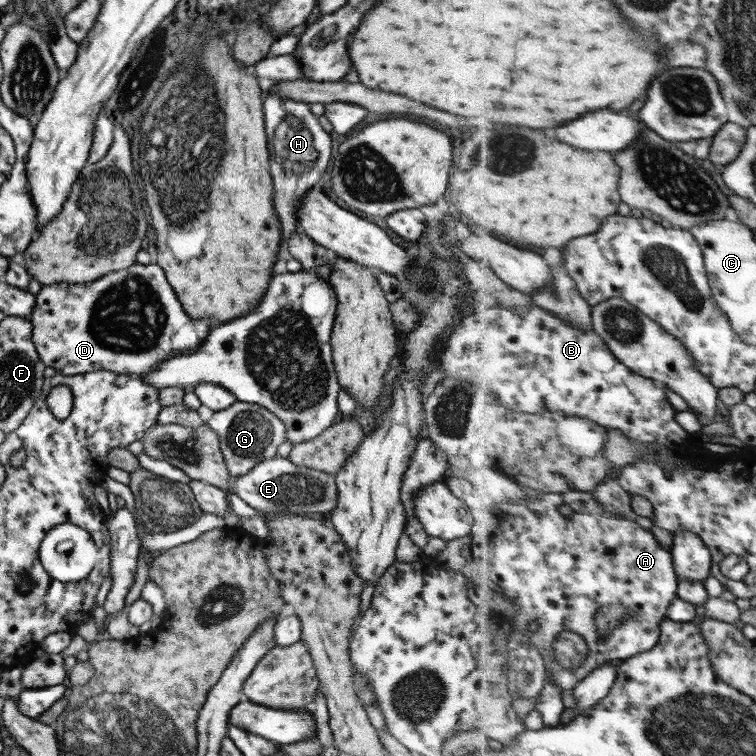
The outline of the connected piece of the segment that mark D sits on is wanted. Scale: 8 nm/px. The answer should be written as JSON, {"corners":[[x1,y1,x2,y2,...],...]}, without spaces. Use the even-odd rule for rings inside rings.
{"corners":[[154,262,133,263,123,271,106,273,86,284,59,282,42,286,34,295,34,305,27,318,31,323,31,341,44,366,63,376,93,371,109,371,118,375,139,377,159,362,173,356,188,354,204,342,210,327,199,318,189,318,170,285,163,270]]}

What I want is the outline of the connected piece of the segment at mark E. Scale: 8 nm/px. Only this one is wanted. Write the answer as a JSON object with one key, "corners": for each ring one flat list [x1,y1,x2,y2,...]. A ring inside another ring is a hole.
{"corners":[[277,455,258,462,241,476,232,477,227,491,237,495,247,506,267,516,269,514,305,515,312,512,329,514,336,506,334,476,315,468,297,466,287,458]]}

